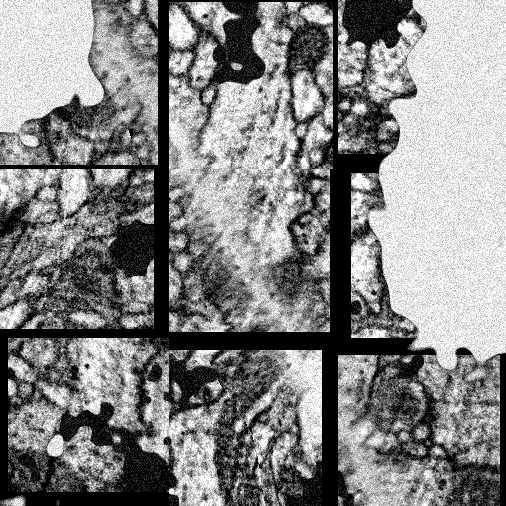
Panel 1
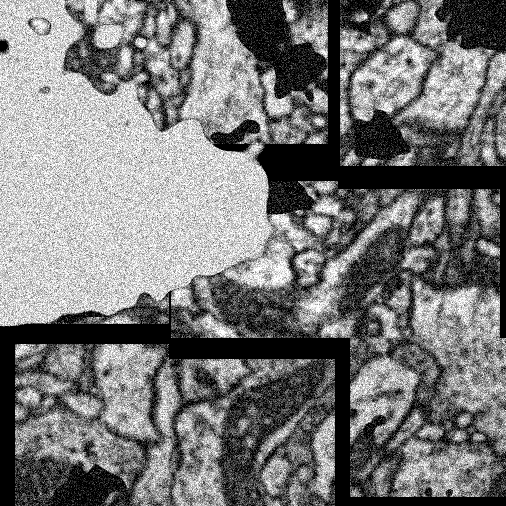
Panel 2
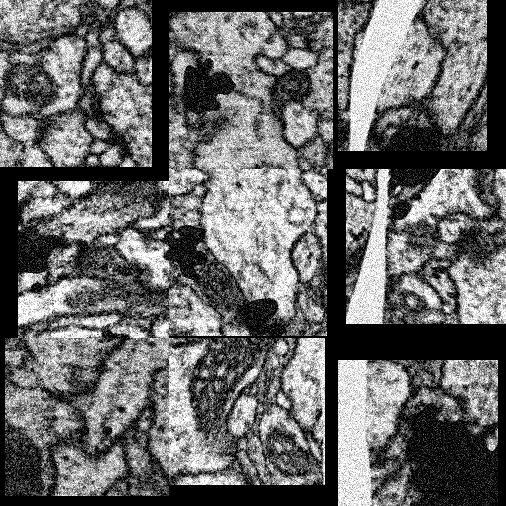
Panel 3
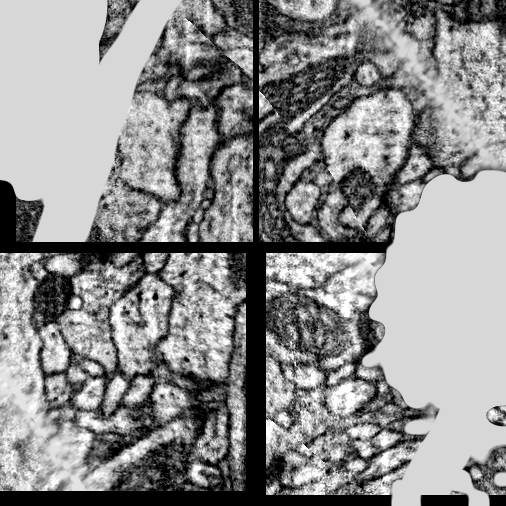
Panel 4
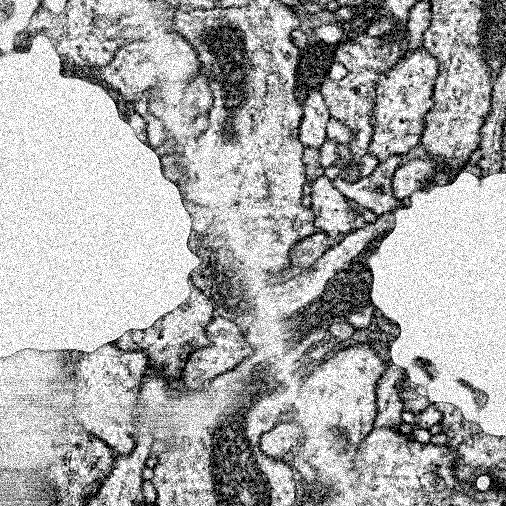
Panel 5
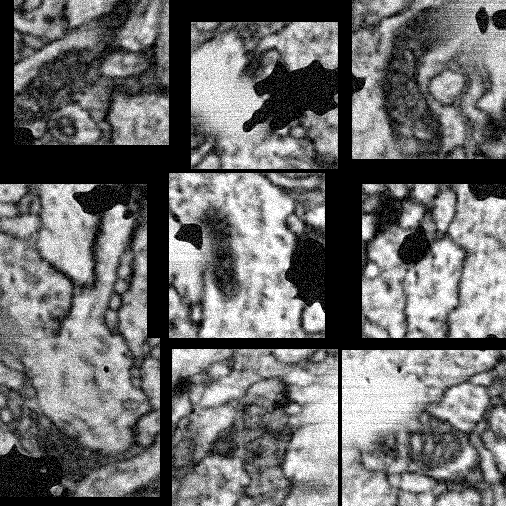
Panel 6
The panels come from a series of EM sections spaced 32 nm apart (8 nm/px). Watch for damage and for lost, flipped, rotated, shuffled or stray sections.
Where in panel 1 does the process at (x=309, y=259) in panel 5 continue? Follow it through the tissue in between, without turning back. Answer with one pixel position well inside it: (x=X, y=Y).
(x=307, y=231)

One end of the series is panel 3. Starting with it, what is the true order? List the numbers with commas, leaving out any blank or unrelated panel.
3, 1, 2, 4, 6, 5

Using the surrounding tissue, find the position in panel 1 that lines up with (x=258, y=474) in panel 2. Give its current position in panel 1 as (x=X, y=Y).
(x=253, y=469)

